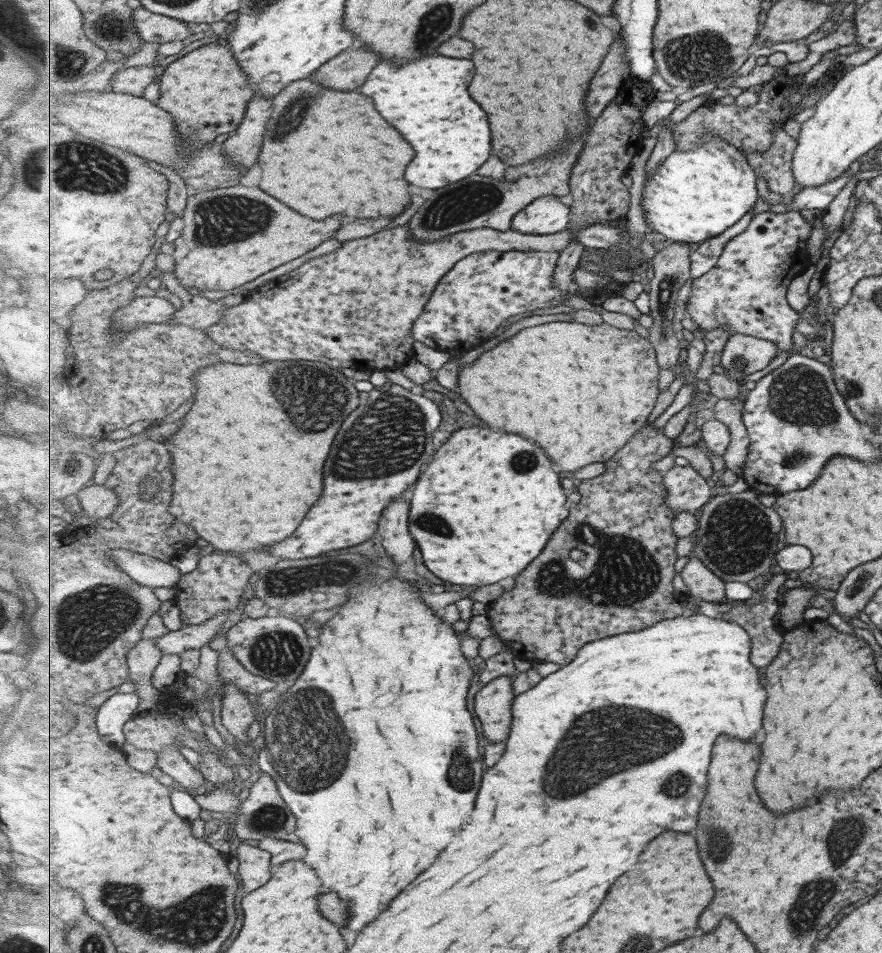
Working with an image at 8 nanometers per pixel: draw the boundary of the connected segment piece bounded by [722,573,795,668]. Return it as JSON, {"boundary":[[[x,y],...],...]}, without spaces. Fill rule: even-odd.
{"boundary":[[[778,573],[768,580],[768,583],[761,590],[763,595],[761,601],[757,604],[734,604],[733,608],[729,612],[723,614],[723,618],[726,620],[735,621],[737,624],[742,624],[748,632],[751,633],[752,640],[754,640],[754,654],[756,654],[756,666],[768,666],[779,658],[779,654],[782,650],[785,641],[784,628],[780,626],[780,622],[774,620],[777,614],[780,612],[780,608],[783,605],[784,599],[782,599],[782,592],[787,581],[791,581],[795,578],[794,574]]]}

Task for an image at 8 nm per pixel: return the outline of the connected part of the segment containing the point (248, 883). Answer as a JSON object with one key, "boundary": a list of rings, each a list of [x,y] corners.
{"boundary":[[[241,840],[237,848],[240,862],[239,872],[248,894],[259,890],[272,881],[275,875],[273,854],[257,843]]]}

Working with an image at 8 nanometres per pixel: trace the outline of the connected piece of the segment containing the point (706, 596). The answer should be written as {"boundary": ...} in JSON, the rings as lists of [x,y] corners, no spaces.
{"boundary":[[[692,559],[681,572],[690,595],[707,602],[727,602],[727,582],[716,574],[703,560]]]}

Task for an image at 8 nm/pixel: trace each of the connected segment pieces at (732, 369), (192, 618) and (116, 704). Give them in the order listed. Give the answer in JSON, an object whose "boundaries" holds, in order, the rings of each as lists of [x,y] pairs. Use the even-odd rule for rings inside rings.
{"boundaries":[[[[748,334],[732,335],[726,345],[722,365],[732,380],[743,378],[764,370],[782,352],[775,340]]],[[[217,551],[205,556],[197,569],[184,575],[176,586],[177,606],[181,609],[182,626],[204,624],[228,610],[239,610],[242,607],[242,597],[249,588],[252,576],[256,574],[254,568],[235,553]]],[[[116,693],[102,706],[97,716],[100,735],[104,741],[123,747],[127,744],[125,726],[139,712],[142,697],[137,693]]]]}

